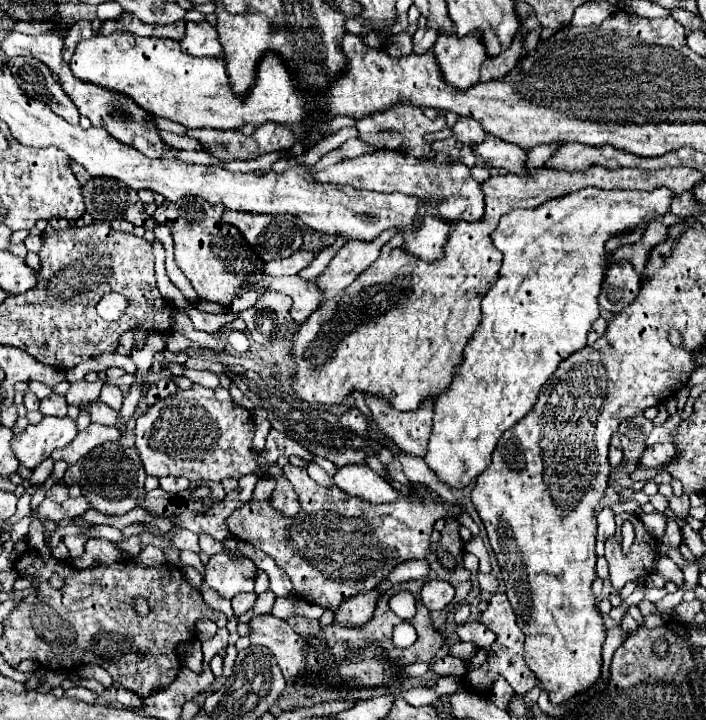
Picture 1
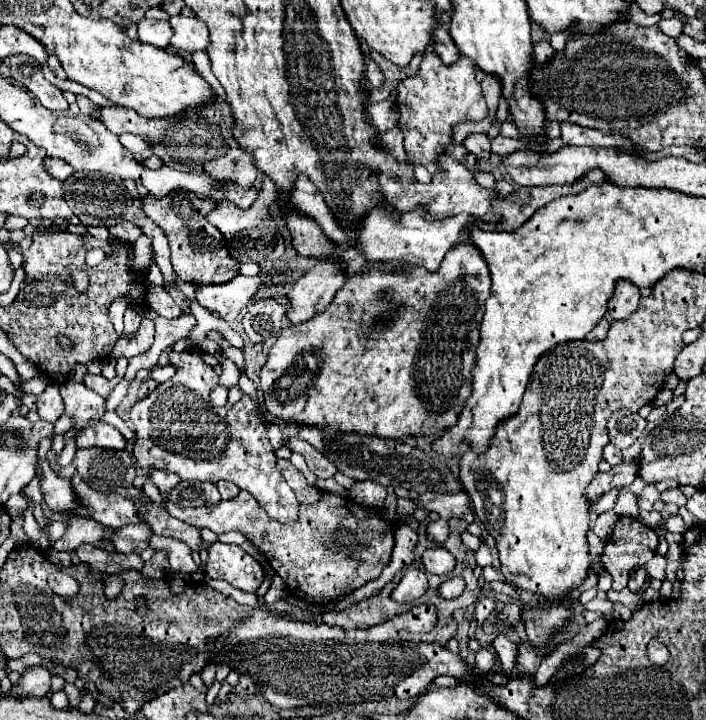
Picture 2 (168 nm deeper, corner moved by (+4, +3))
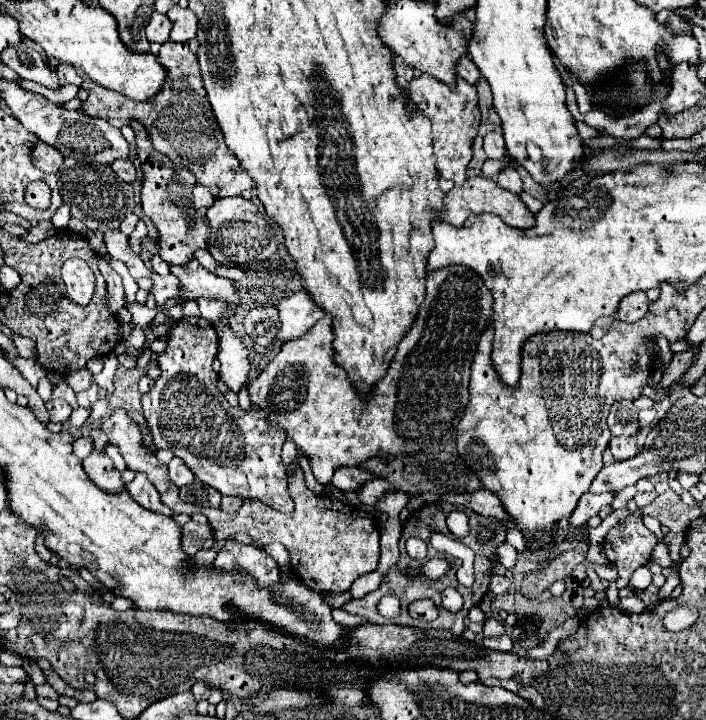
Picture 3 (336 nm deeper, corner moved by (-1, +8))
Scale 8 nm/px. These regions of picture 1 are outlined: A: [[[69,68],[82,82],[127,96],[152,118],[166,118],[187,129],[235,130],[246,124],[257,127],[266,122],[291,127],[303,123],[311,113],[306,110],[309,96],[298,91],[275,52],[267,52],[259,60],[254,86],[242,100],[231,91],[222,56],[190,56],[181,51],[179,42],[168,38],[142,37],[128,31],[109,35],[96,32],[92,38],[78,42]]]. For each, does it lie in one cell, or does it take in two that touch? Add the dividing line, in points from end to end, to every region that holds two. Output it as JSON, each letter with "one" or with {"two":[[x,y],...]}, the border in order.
{"A":"one"}

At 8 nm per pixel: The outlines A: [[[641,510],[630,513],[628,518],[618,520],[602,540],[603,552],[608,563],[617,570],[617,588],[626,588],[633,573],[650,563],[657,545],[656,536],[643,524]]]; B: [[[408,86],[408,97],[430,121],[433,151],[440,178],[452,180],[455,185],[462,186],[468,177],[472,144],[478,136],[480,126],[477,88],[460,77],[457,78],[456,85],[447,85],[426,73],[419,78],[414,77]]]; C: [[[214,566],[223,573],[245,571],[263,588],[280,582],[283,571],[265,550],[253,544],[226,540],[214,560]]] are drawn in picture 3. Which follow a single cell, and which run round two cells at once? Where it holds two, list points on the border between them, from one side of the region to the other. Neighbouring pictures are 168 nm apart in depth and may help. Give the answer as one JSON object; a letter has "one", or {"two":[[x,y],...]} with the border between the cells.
{"A":"one","B":"one","C":"one"}

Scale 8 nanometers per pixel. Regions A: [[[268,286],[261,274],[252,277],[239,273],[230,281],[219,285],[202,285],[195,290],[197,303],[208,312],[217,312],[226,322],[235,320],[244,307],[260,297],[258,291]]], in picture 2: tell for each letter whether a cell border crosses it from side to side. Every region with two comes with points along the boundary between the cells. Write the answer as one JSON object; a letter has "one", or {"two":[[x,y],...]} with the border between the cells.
{"A":"one"}

